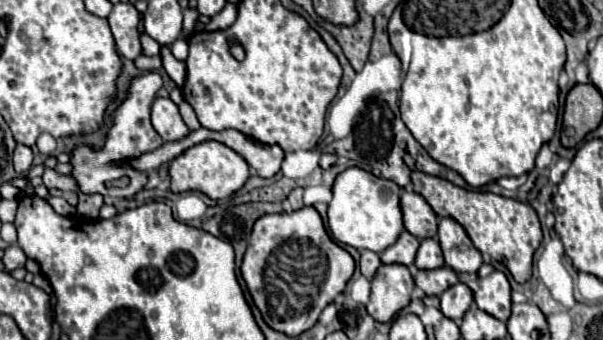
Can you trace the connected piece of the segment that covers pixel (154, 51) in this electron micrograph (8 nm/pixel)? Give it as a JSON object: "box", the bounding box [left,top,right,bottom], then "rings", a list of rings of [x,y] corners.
{"box":[138,22,161,56],"rings":[[[143,22],[138,26],[142,50],[145,55],[154,56],[160,53],[161,46],[145,33]]]}

